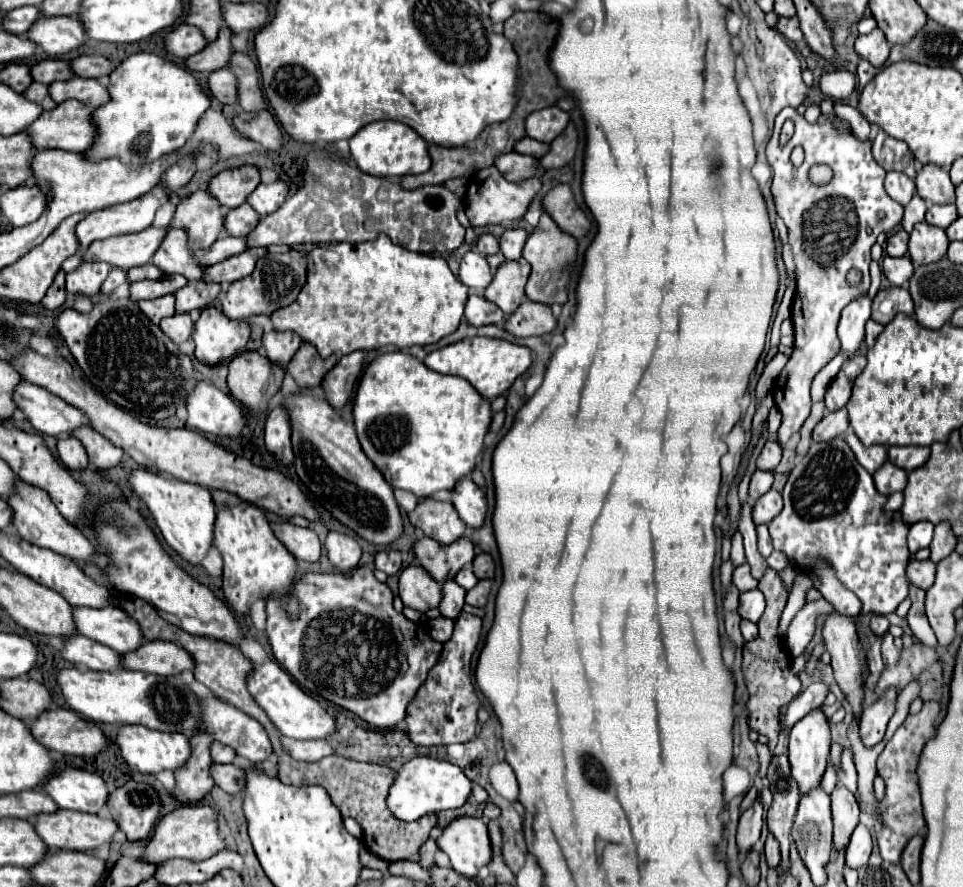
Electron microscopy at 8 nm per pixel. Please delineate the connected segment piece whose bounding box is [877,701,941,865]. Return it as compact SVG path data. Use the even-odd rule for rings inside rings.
M925 701L923 709L917 715L907 715L895 735L887 741L883 753L877 759L877 769L881 779L885 781L885 799L879 801L881 813L881 827L879 827L879 849L883 861L891 865L899 865L901 853L911 837L915 837L925 827L925 817L921 811L921 797L919 797L919 777L917 777L917 763L921 751L927 741L935 737L935 721L939 719L941 705L937 701Z

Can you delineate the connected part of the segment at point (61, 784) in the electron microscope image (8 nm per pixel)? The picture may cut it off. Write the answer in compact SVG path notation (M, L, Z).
M65 767L53 773L43 789L57 807L85 813L99 813L109 797L105 781L99 775L75 767Z

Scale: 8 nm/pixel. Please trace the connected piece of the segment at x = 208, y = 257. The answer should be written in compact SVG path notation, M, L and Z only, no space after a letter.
M221 237L221 239L217 239L217 243L213 243L213 247L193 253L193 257L199 265L205 267L205 265L215 265L215 263L219 263L231 255L245 251L245 249L247 249L245 237Z

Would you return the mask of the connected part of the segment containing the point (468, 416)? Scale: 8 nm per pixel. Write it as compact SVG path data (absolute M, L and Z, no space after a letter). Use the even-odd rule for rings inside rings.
M403 351L379 353L363 371L353 401L353 421L359 443L365 455L385 475L387 483L395 489L411 491L415 497L425 499L433 493L453 489L461 475L469 475L475 467L475 457L483 451L483 437L491 423L489 401L481 399L477 391L461 377L449 377L431 371L413 355Z

